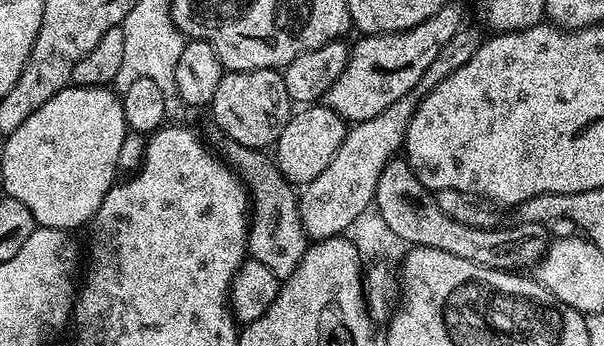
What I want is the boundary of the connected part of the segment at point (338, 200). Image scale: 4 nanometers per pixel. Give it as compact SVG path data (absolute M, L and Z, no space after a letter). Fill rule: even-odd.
M462 25L454 37L443 46L442 50L439 50L438 57L431 62L430 66L427 66L426 73L414 86L412 95L404 96L392 103L383 110L383 113L377 114L374 118L354 123L346 131L344 140L340 143L330 166L327 166L318 178L304 185L298 195L300 220L306 236L316 242L342 235L346 233L355 217L373 204L379 175L382 174L383 166L402 149L417 100L425 97L460 66L466 65L486 39L486 31L484 33L477 26Z

